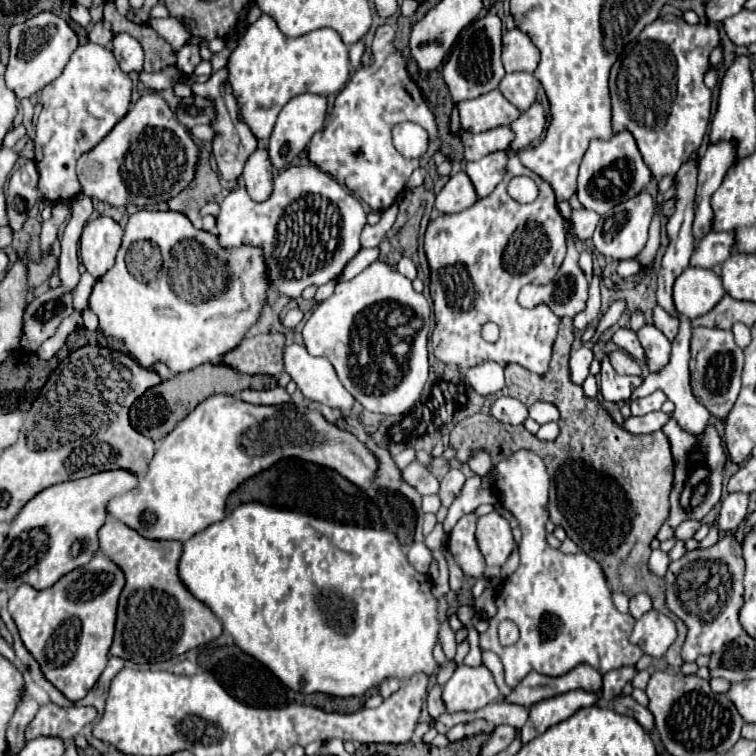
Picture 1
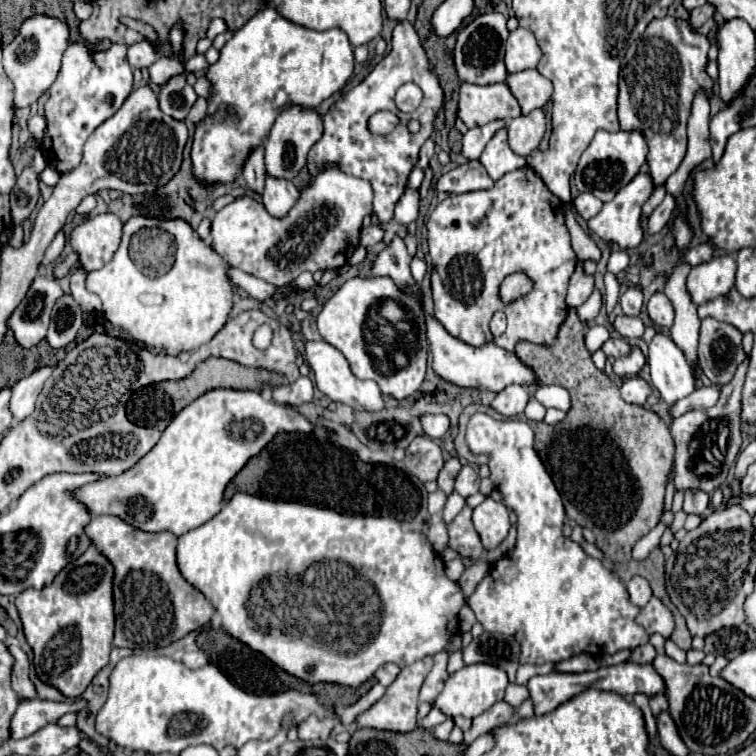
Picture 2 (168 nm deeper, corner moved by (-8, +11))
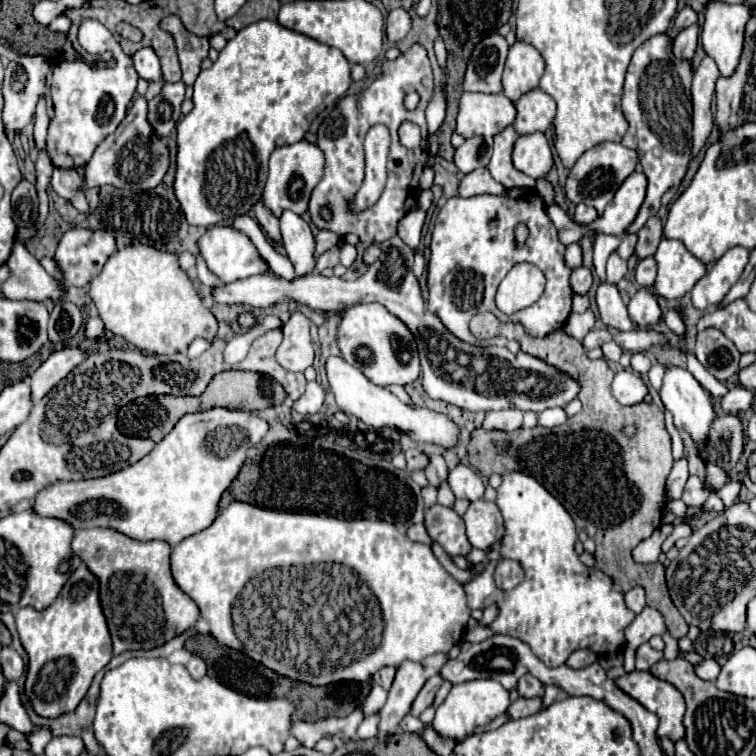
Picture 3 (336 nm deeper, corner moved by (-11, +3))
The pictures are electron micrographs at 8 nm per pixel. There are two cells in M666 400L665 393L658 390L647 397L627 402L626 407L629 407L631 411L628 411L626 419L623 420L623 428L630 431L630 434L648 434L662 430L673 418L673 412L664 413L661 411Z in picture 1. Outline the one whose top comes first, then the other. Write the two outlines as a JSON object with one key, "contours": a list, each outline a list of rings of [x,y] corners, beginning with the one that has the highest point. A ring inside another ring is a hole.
{"contours":[[[[654,391],[647,397],[641,397],[639,399],[633,399],[631,402],[626,403],[626,407],[629,407],[631,411],[628,411],[630,416],[642,416],[654,413],[662,408],[663,403],[667,400],[667,397],[663,391]]],[[[661,410],[637,417],[627,414],[626,419],[623,420],[622,426],[627,431],[630,431],[630,434],[648,434],[662,430],[672,418],[673,412],[664,413]]]]}

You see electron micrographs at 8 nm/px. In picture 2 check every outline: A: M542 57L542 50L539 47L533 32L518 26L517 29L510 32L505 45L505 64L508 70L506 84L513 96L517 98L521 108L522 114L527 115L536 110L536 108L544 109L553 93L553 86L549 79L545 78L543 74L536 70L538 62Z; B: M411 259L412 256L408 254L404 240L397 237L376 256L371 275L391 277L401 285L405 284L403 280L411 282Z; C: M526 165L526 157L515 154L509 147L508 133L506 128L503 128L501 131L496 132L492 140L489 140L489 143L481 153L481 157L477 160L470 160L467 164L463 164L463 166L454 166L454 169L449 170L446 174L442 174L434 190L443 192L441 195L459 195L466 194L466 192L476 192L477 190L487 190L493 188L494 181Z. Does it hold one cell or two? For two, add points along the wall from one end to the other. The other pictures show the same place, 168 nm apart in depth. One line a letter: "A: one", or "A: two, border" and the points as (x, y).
A: two, border (535, 69), (525, 68), (508, 73)
B: one
C: two, border (478, 158), (485, 171), (494, 180)

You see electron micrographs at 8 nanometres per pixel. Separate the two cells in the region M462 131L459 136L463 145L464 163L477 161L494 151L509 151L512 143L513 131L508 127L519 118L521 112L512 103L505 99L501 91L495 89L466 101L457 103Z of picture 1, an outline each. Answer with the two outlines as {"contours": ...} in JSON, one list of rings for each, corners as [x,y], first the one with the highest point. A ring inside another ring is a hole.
{"contours":[[[[495,89],[466,101],[457,103],[462,130],[470,133],[489,131],[494,127],[508,126],[519,118],[521,112]]],[[[508,126],[494,127],[481,133],[462,130],[459,134],[464,153],[464,163],[477,161],[494,151],[509,151],[513,131]]]]}

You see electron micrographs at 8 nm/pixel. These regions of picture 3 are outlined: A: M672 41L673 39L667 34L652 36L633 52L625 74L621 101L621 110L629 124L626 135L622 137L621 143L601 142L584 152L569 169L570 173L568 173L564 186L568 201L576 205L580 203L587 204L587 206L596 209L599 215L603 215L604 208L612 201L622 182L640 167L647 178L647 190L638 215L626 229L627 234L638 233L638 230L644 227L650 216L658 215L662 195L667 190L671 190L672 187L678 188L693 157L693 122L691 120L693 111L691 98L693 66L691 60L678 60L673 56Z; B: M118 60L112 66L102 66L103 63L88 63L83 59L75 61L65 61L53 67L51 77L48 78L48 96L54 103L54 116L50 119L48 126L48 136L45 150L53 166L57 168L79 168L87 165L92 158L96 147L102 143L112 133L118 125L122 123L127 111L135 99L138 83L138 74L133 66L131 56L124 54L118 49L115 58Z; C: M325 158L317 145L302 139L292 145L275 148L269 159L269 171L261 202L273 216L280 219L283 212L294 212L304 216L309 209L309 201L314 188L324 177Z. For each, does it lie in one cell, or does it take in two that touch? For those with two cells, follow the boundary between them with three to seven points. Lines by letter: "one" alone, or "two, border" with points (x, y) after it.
A: two, border (620, 143), (635, 150), (639, 166)
B: one
C: one

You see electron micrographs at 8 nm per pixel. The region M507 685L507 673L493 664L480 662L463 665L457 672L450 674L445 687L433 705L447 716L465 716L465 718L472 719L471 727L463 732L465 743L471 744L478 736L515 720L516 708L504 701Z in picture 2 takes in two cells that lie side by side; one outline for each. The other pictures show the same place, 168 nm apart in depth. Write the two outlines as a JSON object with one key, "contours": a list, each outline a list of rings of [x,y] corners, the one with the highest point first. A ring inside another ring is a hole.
{"contours":[[[[480,662],[463,665],[457,672],[450,674],[449,679],[445,682],[445,687],[433,705],[447,716],[465,716],[465,718],[473,719],[491,708],[496,702],[504,701],[507,685],[507,673],[493,664]]],[[[505,701],[496,702],[491,708],[472,719],[471,727],[463,732],[465,743],[471,744],[478,736],[494,731],[495,727],[512,722],[515,720],[515,715],[516,708]]]]}

